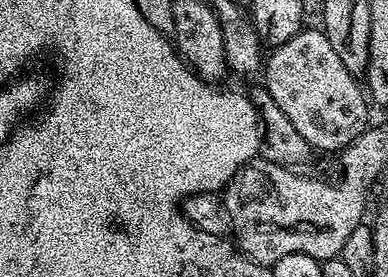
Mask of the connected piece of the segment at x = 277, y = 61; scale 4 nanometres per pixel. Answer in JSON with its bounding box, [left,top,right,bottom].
[262,29,370,153]

